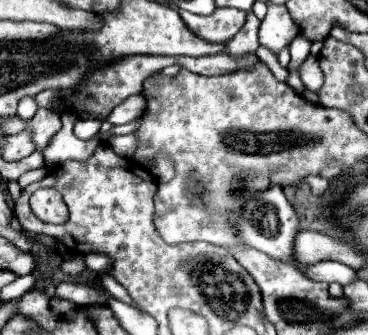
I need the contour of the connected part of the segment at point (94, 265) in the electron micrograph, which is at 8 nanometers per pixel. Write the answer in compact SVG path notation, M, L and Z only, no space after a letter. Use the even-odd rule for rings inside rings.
M84 254L84 260L86 260L86 268L96 274L108 272L112 268L112 258L106 254Z

